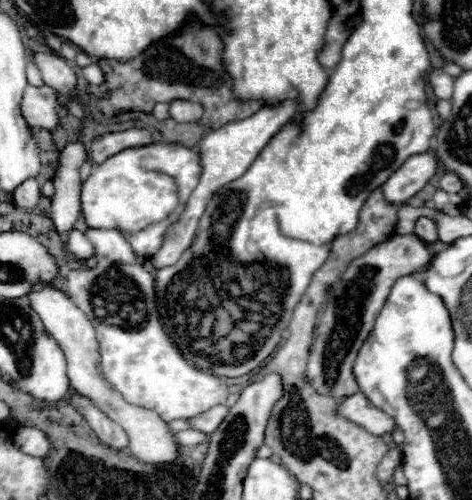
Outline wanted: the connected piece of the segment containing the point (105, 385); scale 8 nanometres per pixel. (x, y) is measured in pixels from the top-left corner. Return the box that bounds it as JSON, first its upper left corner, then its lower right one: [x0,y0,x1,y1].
[27,282,177,464]

